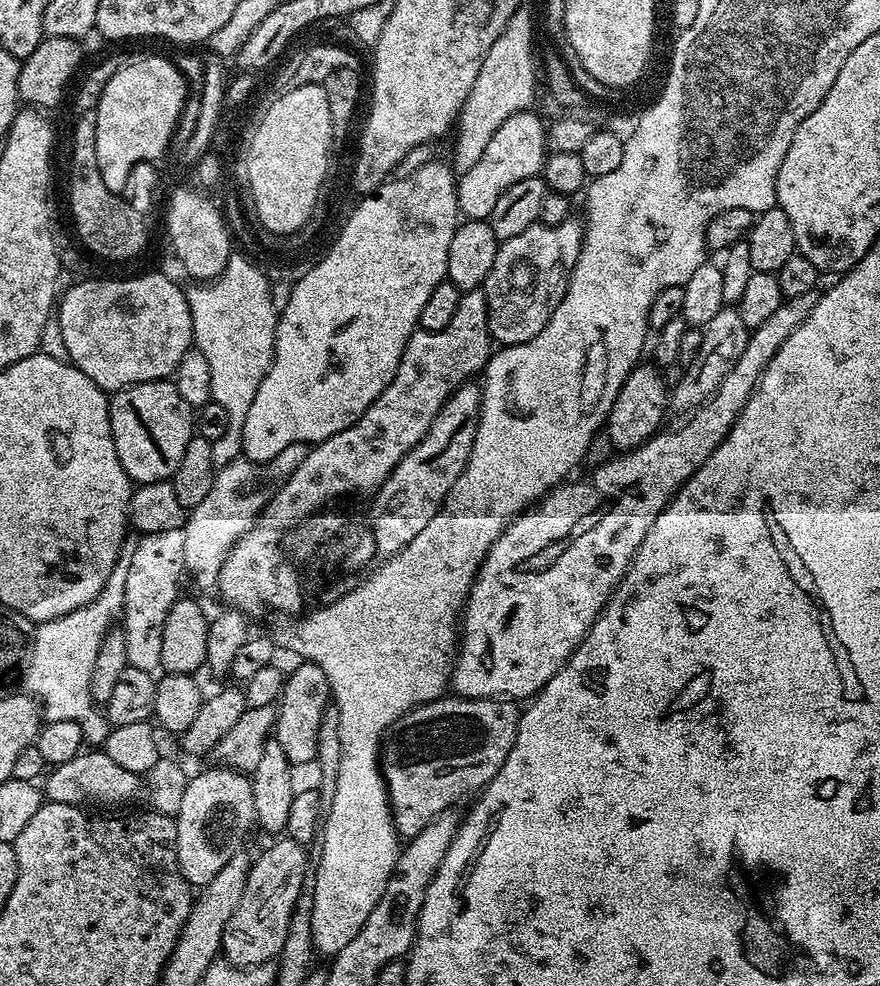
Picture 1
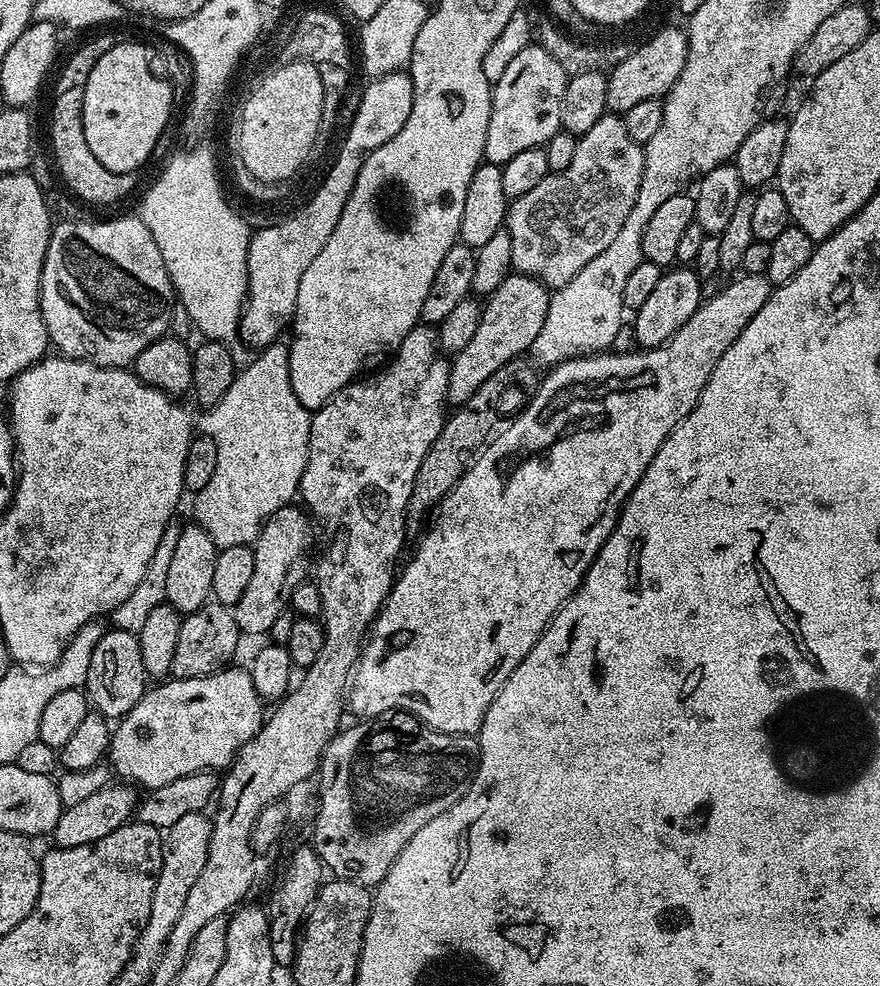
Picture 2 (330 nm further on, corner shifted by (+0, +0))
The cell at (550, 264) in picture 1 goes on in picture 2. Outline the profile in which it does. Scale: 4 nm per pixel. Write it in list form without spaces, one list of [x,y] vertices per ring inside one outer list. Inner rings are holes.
[[[605,114],[602,118],[598,118],[598,122],[594,122],[594,126],[590,126],[590,130],[586,130],[584,135],[579,137],[575,143],[576,149],[573,150],[572,157],[568,160],[568,165],[561,172],[556,172],[556,170],[549,171],[548,176],[542,178],[542,182],[538,182],[538,186],[534,186],[534,190],[515,197],[508,205],[506,231],[510,234],[510,242],[514,246],[512,268],[519,275],[532,276],[535,280],[541,280],[550,290],[566,286],[566,282],[570,282],[570,278],[574,278],[574,274],[578,274],[578,270],[582,270],[582,266],[586,266],[586,262],[590,262],[590,258],[598,258],[598,254],[602,254],[602,250],[606,250],[606,246],[610,246],[610,242],[614,242],[614,238],[618,235],[618,230],[622,230],[622,222],[626,222],[626,218],[630,218],[630,209],[634,206],[634,198],[638,198],[638,190],[642,186],[644,149],[641,144],[634,142],[634,138],[630,138],[623,119],[619,115]]]

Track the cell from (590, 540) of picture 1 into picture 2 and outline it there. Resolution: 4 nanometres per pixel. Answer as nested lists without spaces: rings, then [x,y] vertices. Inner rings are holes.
[[[740,274],[737,280],[730,281],[721,292],[714,293],[709,300],[707,297],[700,308],[690,314],[687,322],[661,348],[646,348],[635,350],[636,352],[605,350],[590,356],[575,356],[572,360],[555,365],[549,371],[552,373],[545,380],[543,377],[539,381],[535,389],[537,392],[533,396],[531,393],[520,415],[480,452],[484,460],[477,455],[475,458],[480,462],[477,464],[473,459],[471,464],[476,468],[476,472],[472,472],[468,480],[461,478],[464,484],[459,481],[453,486],[456,496],[445,496],[440,501],[438,506],[444,509],[444,520],[436,516],[431,521],[432,527],[423,533],[428,540],[423,536],[419,537],[412,561],[405,568],[403,565],[393,583],[391,594],[380,608],[366,637],[364,646],[368,650],[368,656],[384,656],[384,660],[392,660],[392,668],[396,668],[396,680],[404,680],[404,684],[408,684],[408,692],[412,692],[412,696],[408,696],[408,704],[412,704],[412,715],[419,716],[427,727],[436,728],[439,732],[449,732],[455,736],[479,733],[486,710],[506,682],[506,678],[514,674],[522,658],[530,654],[530,650],[556,617],[556,613],[564,607],[564,603],[575,594],[576,588],[584,581],[588,567],[594,562],[608,535],[615,530],[616,522],[620,518],[620,509],[628,501],[634,486],[638,486],[646,466],[650,466],[654,454],[658,454],[662,442],[666,442],[666,438],[682,422],[682,418],[686,418],[686,414],[694,410],[710,374],[714,374],[714,366],[718,366],[718,358],[722,358],[722,354],[726,354],[738,334],[746,330],[750,318],[754,318],[754,314],[758,314],[758,310],[766,306],[773,291],[774,285],[768,281],[767,275]]]

